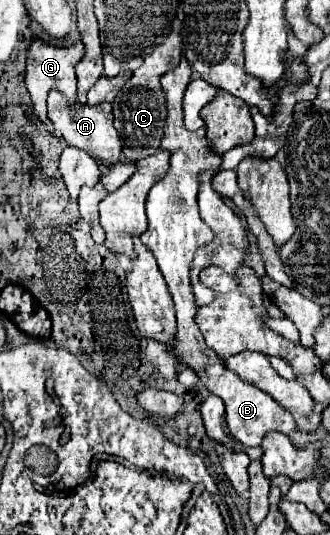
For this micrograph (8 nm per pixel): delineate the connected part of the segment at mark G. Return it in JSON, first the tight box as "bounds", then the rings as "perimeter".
{"bounds":[26,40,84,132],"perimeter":[[[32,40],[30,48],[28,48],[28,58],[26,58],[26,88],[28,88],[30,96],[32,96],[36,116],[48,126],[50,132],[54,132],[54,126],[52,126],[52,122],[46,116],[46,96],[48,96],[48,92],[52,88],[56,88],[64,96],[76,98],[76,74],[74,74],[74,66],[80,62],[82,56],[84,56],[84,46],[80,42],[68,44],[68,46],[54,46],[54,44],[46,44],[42,40]]]}

